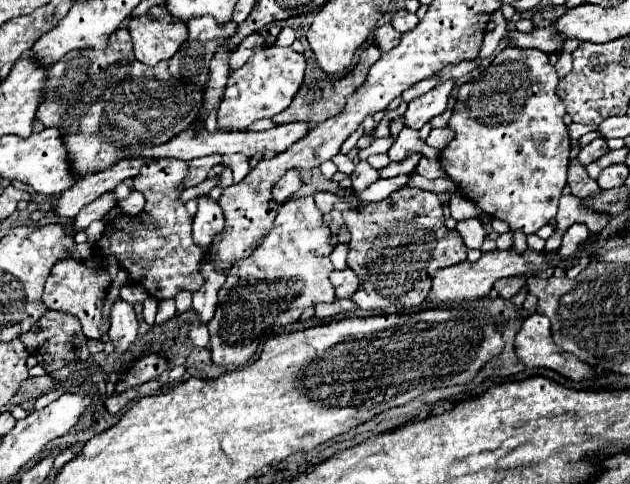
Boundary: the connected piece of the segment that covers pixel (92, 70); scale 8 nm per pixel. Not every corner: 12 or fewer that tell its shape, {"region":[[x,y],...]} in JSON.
{"region":[[126,28],[46,70],[36,118],[84,178],[190,128],[202,90]]}

